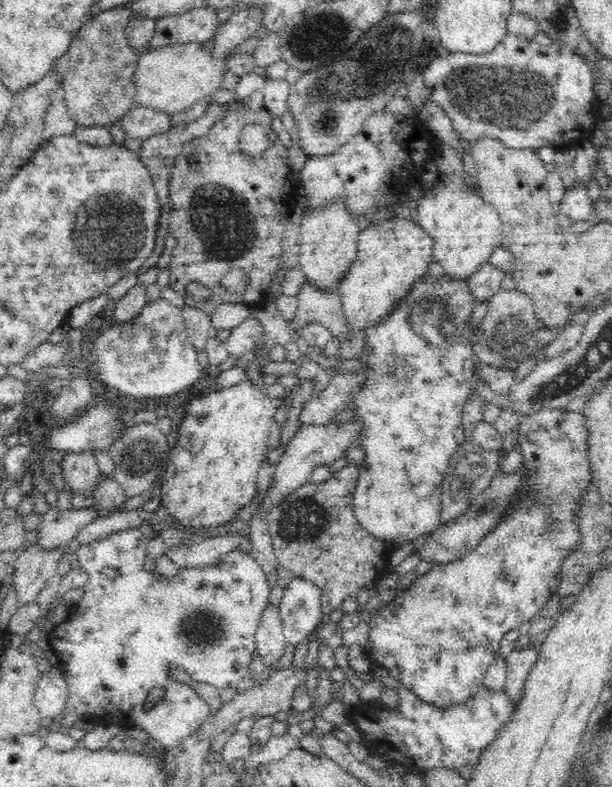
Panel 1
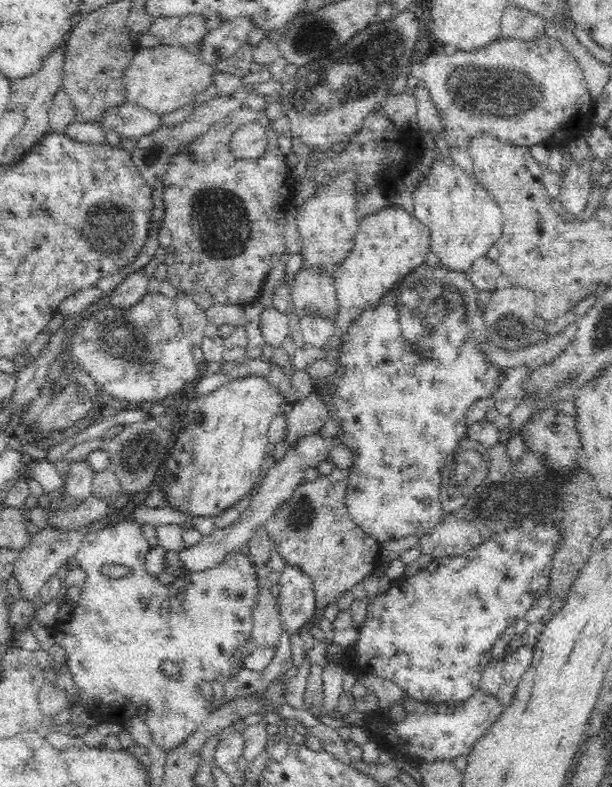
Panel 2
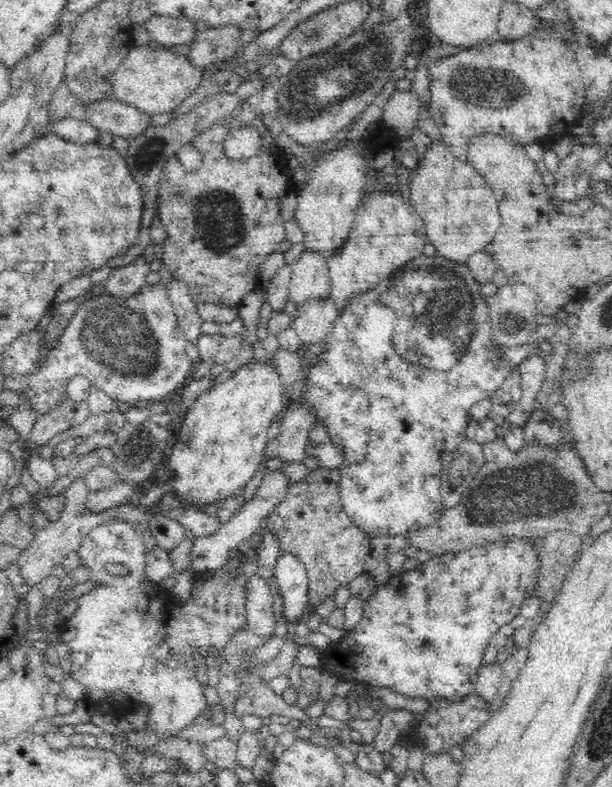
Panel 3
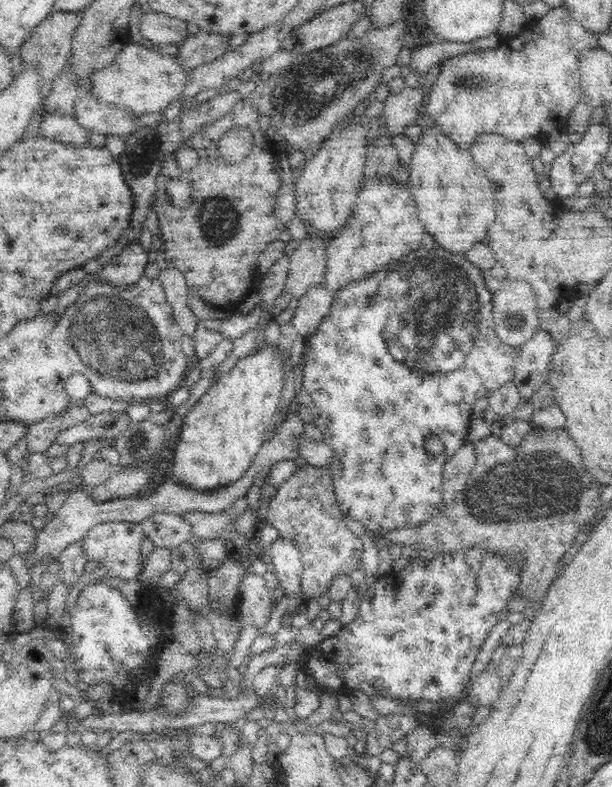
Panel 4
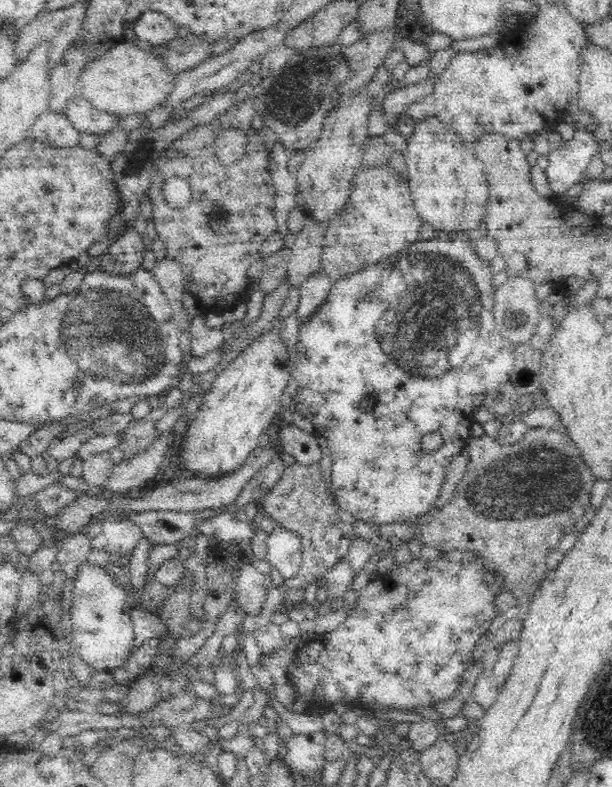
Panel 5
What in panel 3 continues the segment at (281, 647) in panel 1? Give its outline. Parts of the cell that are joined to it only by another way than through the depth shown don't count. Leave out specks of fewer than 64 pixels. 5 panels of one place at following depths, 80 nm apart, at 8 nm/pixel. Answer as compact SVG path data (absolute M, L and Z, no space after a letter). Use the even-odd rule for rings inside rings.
M252 576L246 584L246 627L258 636L272 635L276 618L272 611L273 595L264 578Z

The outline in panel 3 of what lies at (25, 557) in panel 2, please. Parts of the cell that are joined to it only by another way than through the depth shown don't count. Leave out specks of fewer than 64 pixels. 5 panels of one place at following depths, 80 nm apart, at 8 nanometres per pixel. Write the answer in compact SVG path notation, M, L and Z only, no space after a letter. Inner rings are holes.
M84 476L73 479L72 484L65 489L65 505L62 508L62 514L56 523L50 523L48 526L36 529L33 542L21 553L17 559L20 565L21 576L26 581L26 585L37 585L39 588L44 584L45 579L50 576L54 567L62 565L65 557L73 551L80 549L86 535L94 528L105 523L142 523L146 524L151 518L152 508L146 506L132 506L132 504L118 503L116 506L107 508L103 514L91 514L86 509L86 500L88 500L89 488L86 486Z

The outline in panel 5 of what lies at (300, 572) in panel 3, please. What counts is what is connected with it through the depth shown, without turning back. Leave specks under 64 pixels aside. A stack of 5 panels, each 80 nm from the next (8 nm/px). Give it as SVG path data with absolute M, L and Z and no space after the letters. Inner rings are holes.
M280 527L266 538L268 562L278 569L285 580L296 578L302 566L301 539L293 532Z

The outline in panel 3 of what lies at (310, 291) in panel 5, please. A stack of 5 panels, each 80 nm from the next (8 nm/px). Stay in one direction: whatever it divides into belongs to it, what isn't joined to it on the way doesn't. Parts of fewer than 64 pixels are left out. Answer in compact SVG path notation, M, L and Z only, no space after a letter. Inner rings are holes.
M331 296L310 299L297 305L297 316L291 328L306 345L322 342L330 329L334 327L338 314L338 307Z

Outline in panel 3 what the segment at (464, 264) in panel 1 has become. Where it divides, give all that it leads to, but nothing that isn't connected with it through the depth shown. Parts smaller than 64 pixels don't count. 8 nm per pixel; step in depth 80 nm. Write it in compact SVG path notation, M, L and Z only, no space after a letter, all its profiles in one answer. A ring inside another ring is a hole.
M432 140L424 159L417 161L410 189L412 206L424 221L428 242L435 246L438 256L467 264L472 254L493 242L501 223L493 189L468 160L458 160L443 140Z

